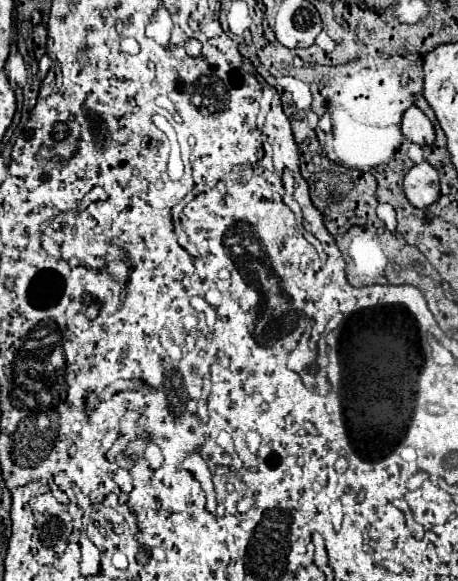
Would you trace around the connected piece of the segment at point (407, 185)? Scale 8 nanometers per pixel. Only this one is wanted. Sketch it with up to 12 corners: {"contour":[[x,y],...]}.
{"contour":[[427,161],[403,181],[413,207],[439,199],[439,173]]}

